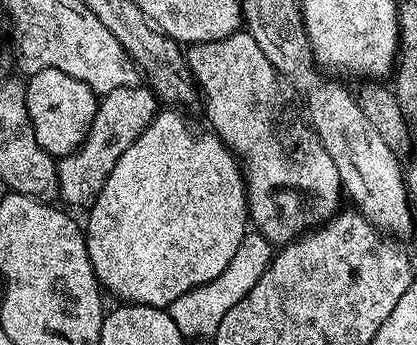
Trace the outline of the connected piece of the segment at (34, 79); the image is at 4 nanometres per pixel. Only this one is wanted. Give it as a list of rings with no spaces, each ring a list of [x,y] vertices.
[[[55,69],[29,74],[25,86],[28,115],[40,147],[44,147],[44,151],[48,151],[55,159],[76,152],[88,135],[88,127],[92,127],[99,94],[94,93],[88,83],[80,83],[80,79],[72,79],[72,75],[64,75],[64,71]]]

